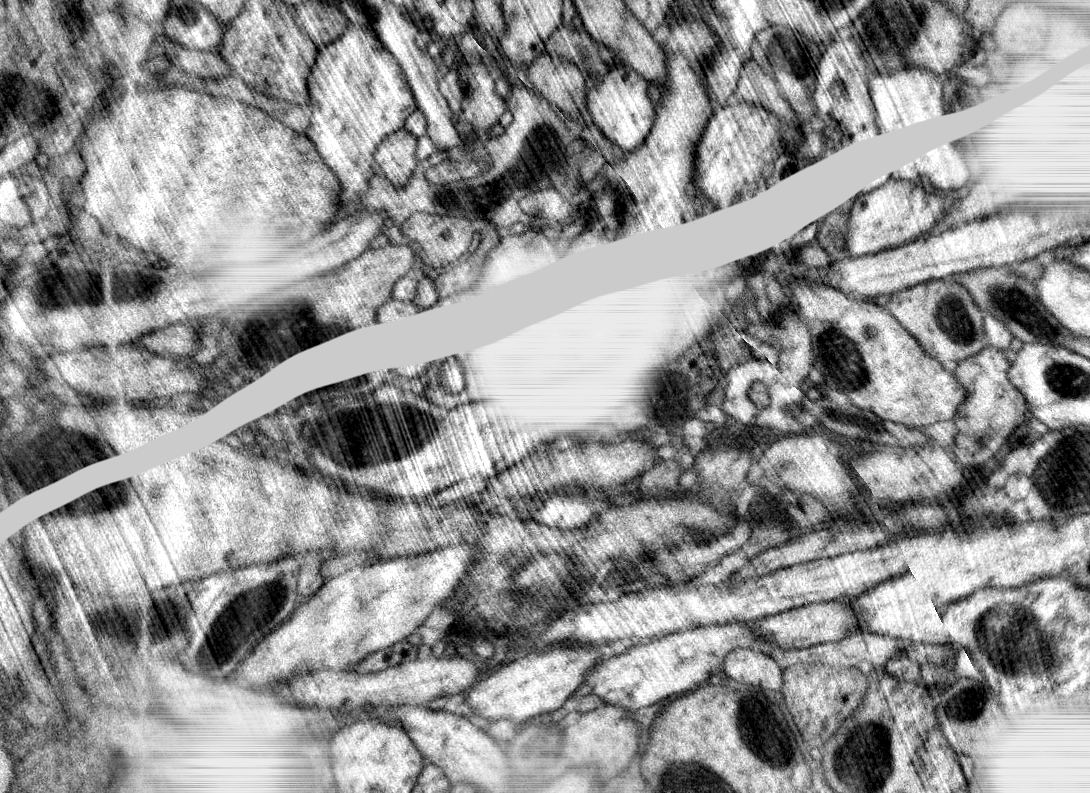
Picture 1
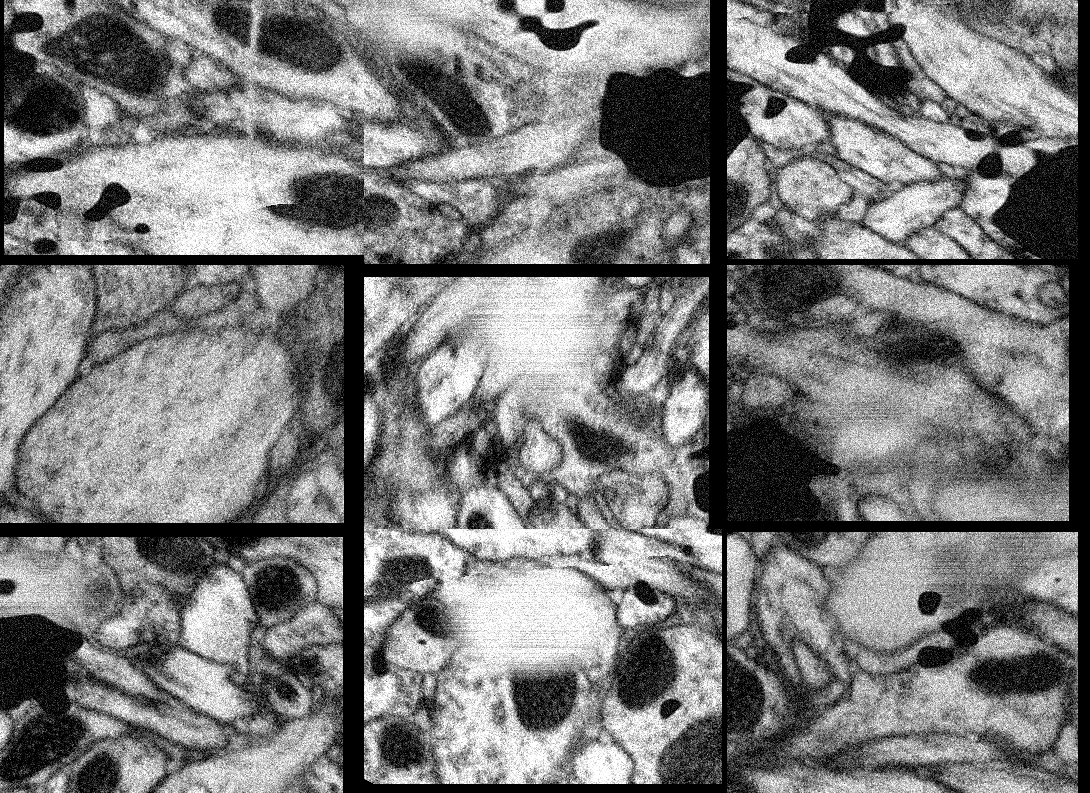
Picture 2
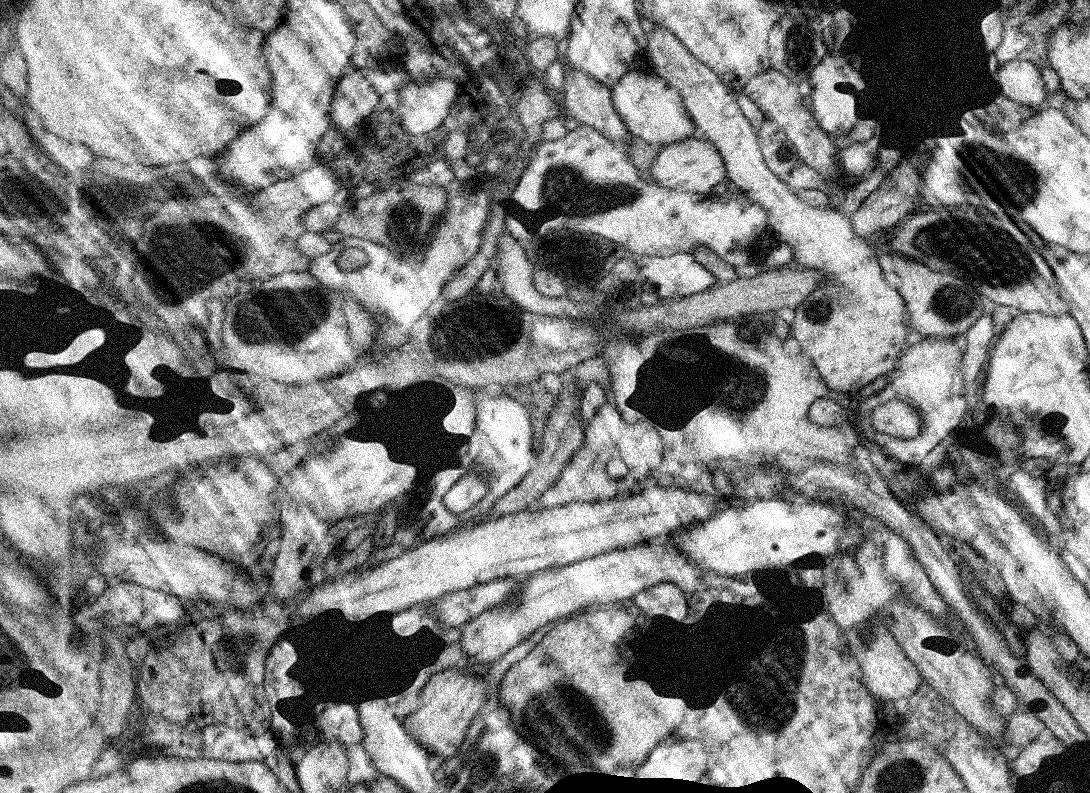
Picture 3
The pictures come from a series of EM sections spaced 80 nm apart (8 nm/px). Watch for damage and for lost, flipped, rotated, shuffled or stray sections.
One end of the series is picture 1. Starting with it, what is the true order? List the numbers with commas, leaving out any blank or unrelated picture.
1, 2, 3

